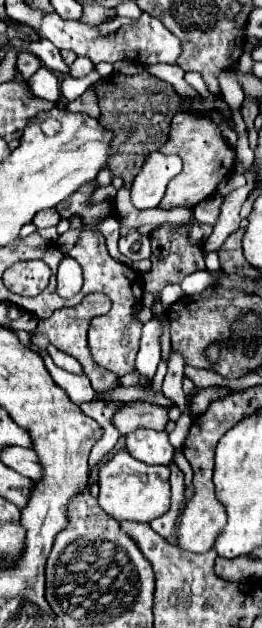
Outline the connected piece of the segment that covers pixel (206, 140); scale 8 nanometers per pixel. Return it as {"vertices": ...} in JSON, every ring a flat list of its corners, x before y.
{"vertices":[[177,113,171,123,169,141,159,149,161,153,177,153,183,159,183,171,169,183,167,193,161,201,161,209,187,207,193,209,197,203,217,191,217,185,235,171,235,149,227,145,219,127,209,119,199,119,189,113]]}

